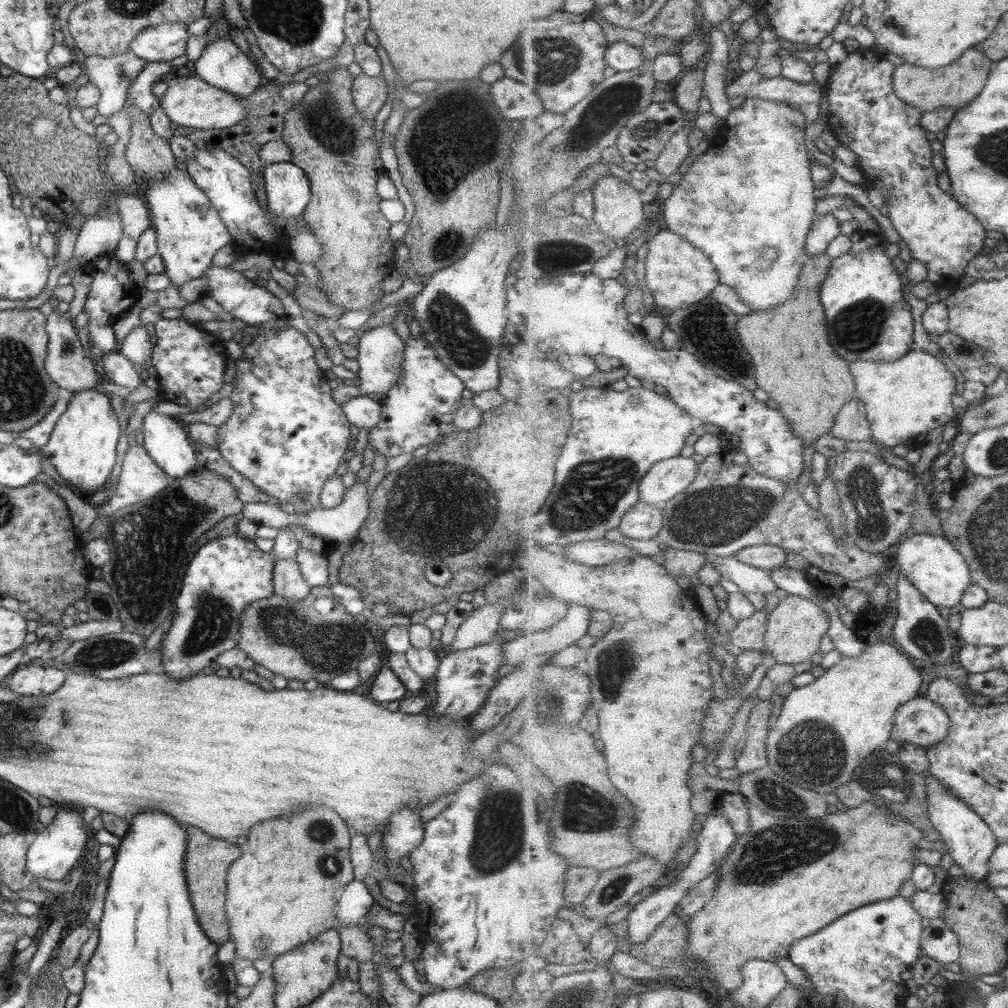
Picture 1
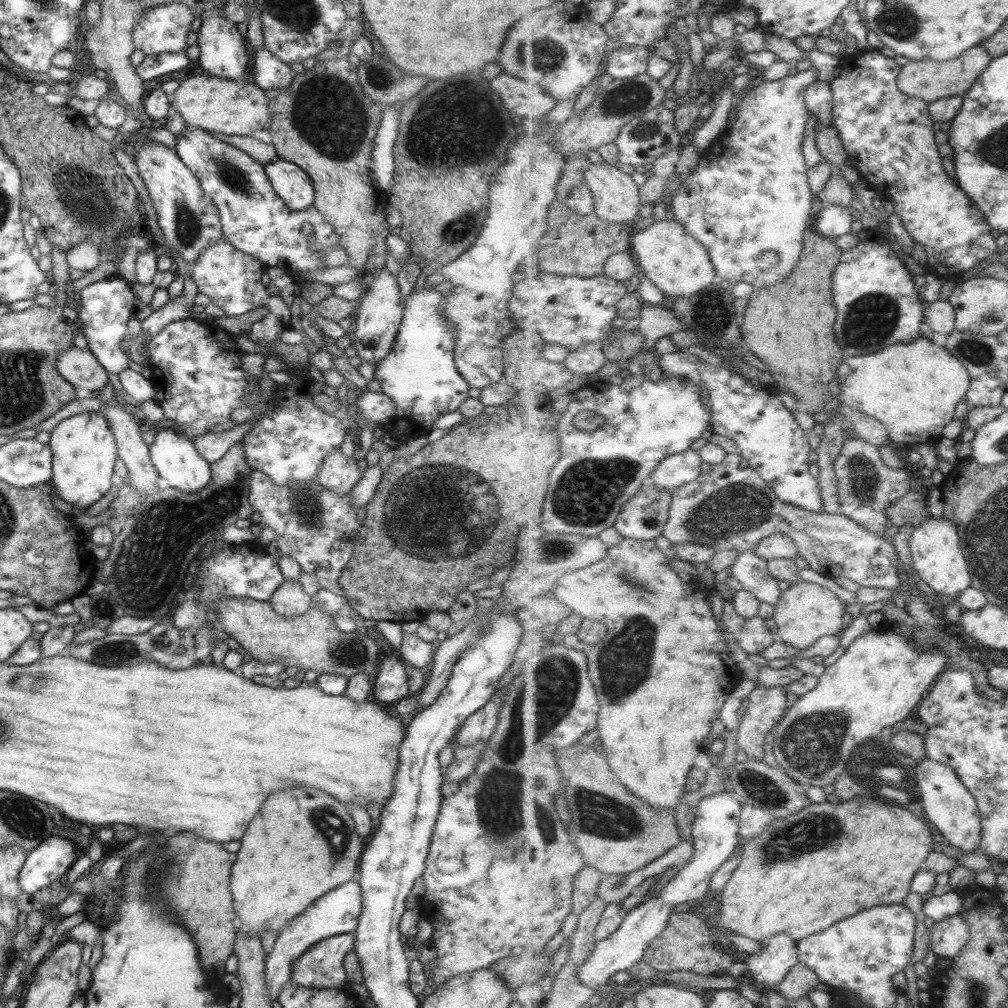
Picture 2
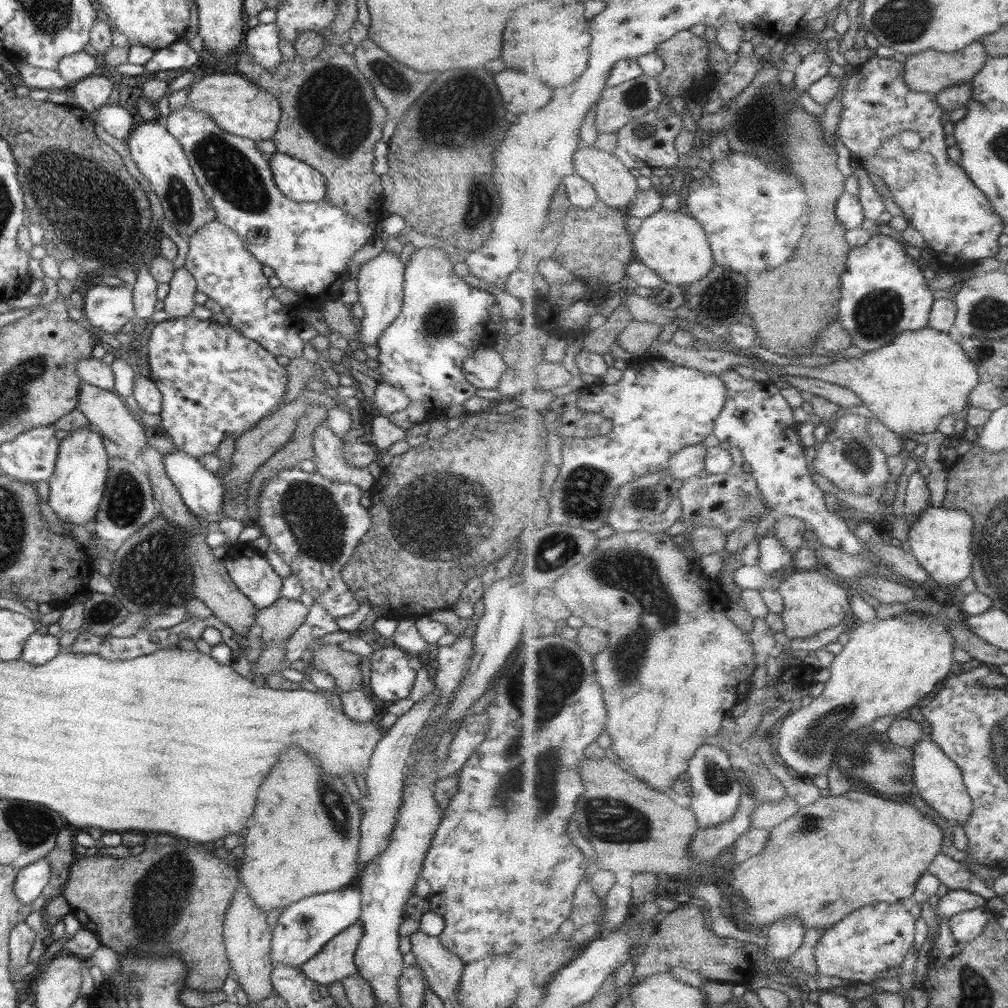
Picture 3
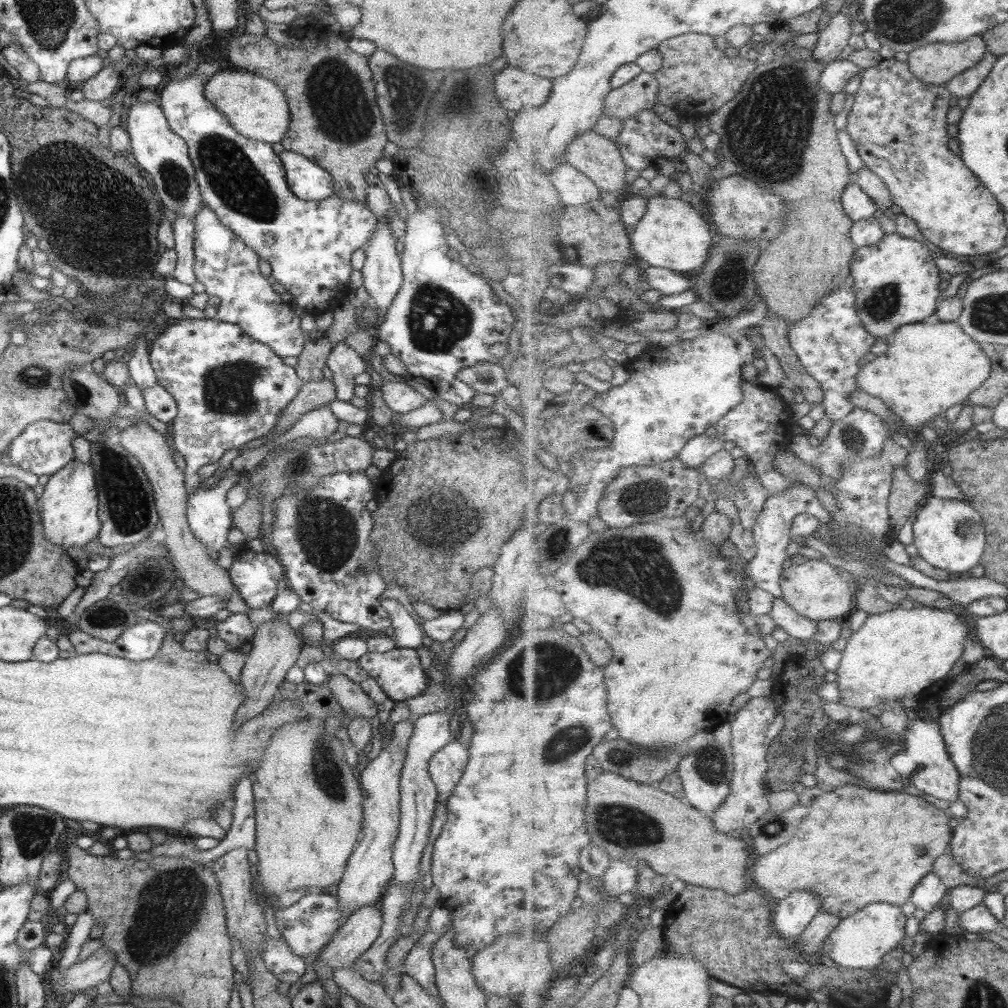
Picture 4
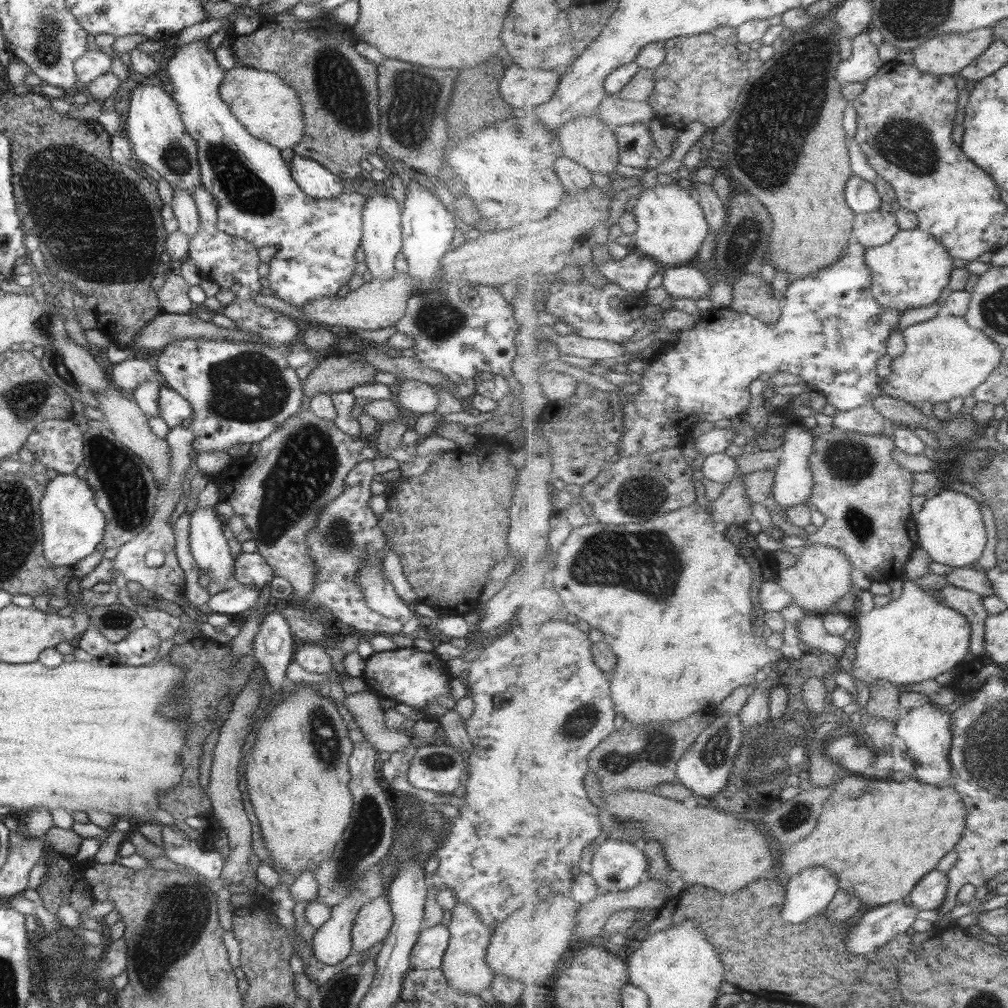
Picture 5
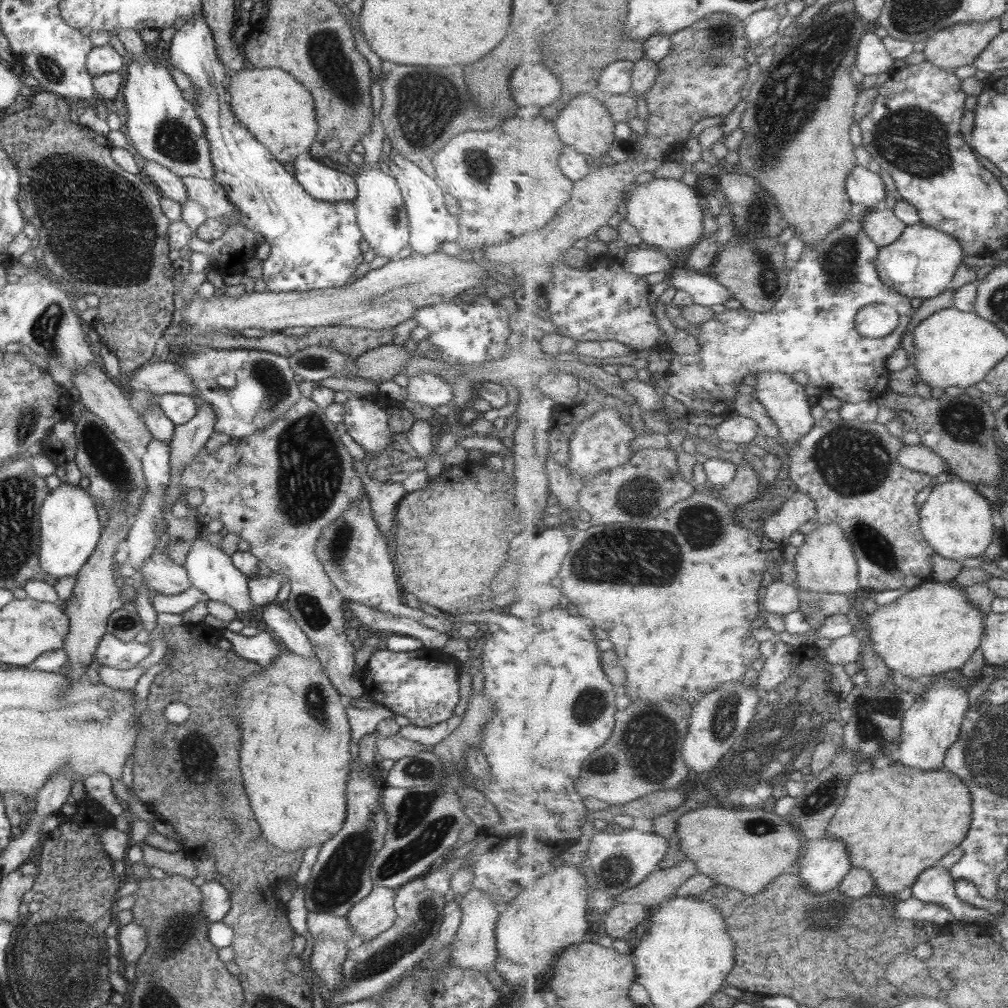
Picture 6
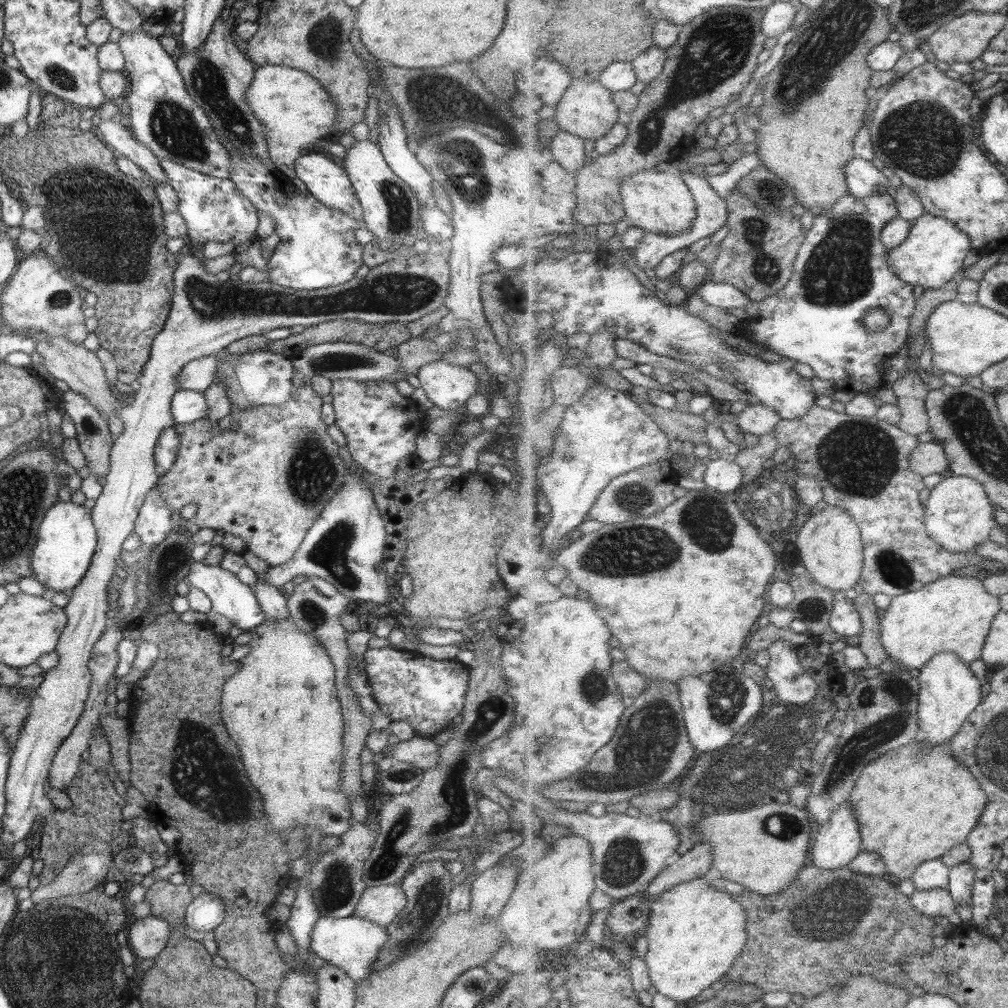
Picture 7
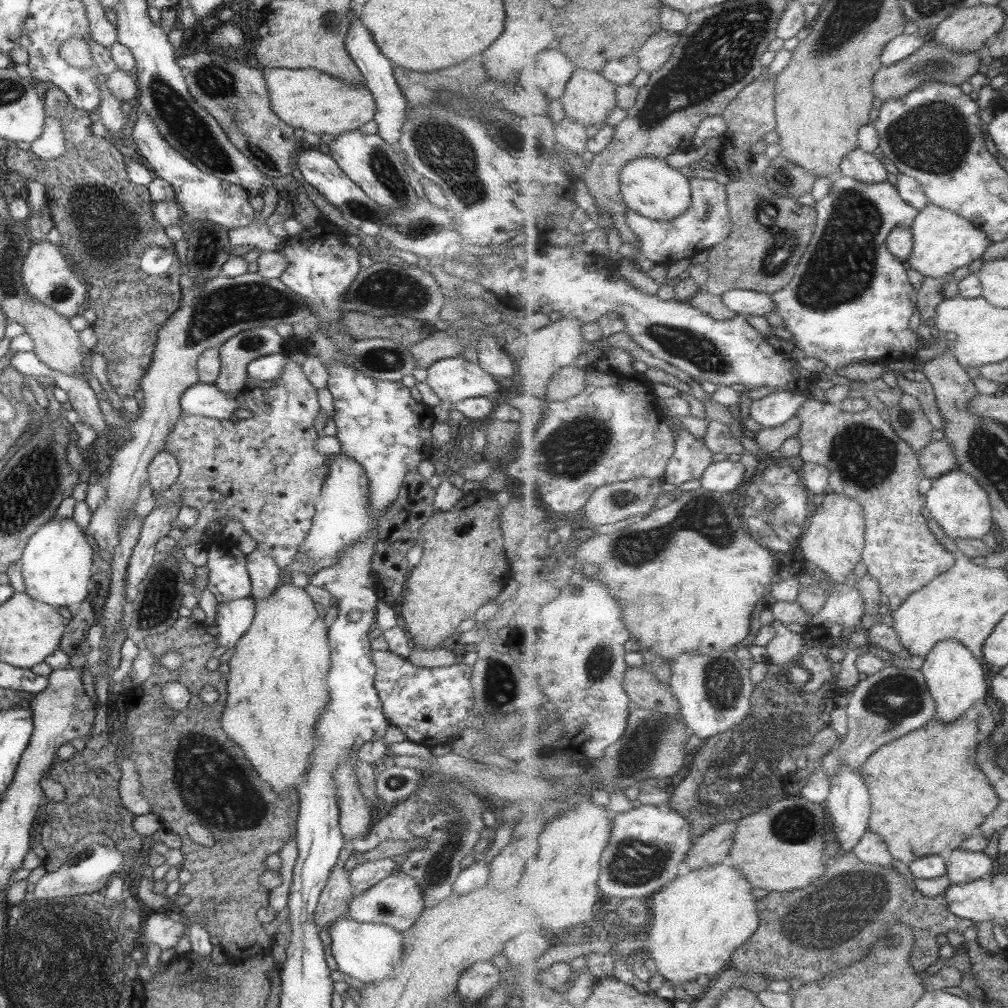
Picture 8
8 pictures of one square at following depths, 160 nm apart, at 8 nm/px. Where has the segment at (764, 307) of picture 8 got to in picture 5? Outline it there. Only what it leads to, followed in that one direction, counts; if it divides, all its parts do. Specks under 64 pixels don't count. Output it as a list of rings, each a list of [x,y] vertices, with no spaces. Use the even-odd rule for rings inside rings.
[[[671,267],[663,272],[662,285],[674,299],[697,300],[709,296],[713,287],[711,275],[697,267]]]

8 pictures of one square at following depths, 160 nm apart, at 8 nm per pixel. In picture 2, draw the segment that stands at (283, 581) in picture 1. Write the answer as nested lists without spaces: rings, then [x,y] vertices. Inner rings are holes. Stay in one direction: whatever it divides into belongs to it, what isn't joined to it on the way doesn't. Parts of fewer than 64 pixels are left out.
[[[284,580],[283,584],[279,584],[279,588],[273,592],[268,603],[271,605],[271,610],[285,620],[301,616],[312,606],[312,600],[303,592],[301,584],[291,580]]]

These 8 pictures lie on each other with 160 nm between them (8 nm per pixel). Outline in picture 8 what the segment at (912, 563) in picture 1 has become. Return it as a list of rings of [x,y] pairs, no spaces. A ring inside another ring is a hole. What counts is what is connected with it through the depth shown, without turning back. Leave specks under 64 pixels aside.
[[[955,468],[943,476],[933,479],[924,501],[929,517],[932,517],[951,539],[981,539],[989,530],[993,531],[995,522],[990,494],[975,480],[974,476]]]

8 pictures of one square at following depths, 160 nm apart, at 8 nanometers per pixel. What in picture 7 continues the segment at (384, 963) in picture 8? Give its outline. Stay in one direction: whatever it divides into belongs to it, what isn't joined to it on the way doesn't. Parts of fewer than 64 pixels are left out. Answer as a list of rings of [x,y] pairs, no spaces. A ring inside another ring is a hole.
[[[352,914],[343,918],[319,916],[310,930],[310,949],[321,960],[344,970],[355,982],[369,974],[368,962],[375,958],[379,947],[387,940],[386,936],[384,927]]]

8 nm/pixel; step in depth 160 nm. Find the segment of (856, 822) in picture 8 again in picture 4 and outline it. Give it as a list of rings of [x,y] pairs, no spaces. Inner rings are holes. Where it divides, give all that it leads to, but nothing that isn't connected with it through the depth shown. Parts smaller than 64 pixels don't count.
[[[795,890],[791,896],[777,902],[775,928],[778,928],[783,939],[799,941],[799,937],[821,910],[822,900],[816,892]]]

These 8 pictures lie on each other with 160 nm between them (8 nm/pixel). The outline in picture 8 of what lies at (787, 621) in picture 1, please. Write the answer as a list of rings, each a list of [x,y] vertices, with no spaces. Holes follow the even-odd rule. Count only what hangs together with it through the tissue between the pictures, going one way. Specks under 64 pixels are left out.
[[[827,491],[810,519],[810,525],[802,531],[799,547],[804,560],[827,573],[834,583],[846,583],[855,566],[862,562],[866,548],[864,506],[850,496]]]

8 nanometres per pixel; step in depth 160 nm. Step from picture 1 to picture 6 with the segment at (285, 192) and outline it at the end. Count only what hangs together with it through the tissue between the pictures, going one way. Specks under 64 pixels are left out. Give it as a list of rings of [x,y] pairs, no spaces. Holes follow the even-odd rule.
[[[302,153],[293,159],[293,176],[302,189],[322,202],[352,202],[357,194],[354,178],[327,167],[321,161]]]

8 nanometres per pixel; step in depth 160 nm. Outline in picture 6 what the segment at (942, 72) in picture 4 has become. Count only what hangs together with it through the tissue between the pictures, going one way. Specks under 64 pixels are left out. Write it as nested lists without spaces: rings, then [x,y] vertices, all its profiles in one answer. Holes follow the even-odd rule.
[[[1000,18],[987,22],[959,22],[925,40],[925,60],[947,70],[974,65],[977,57],[1003,31]]]

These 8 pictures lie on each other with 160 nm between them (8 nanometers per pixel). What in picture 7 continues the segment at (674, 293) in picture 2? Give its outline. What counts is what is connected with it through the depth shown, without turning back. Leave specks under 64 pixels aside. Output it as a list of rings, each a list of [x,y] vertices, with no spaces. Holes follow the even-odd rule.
[[[655,168],[637,172],[628,176],[621,184],[623,205],[627,212],[627,221],[634,227],[657,234],[679,236],[691,228],[697,219],[697,206],[689,185],[676,171],[657,171]]]

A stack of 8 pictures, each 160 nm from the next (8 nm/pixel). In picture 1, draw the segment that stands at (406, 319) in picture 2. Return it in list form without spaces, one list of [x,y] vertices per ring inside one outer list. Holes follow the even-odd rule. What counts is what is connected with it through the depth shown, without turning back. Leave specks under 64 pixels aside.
[[[409,335],[403,354],[403,363],[401,363],[402,376],[380,402],[380,419],[375,426],[372,426],[367,432],[367,443],[373,448],[374,456],[383,456],[387,461],[393,456],[399,454],[409,454],[417,450],[419,446],[429,445],[432,447],[439,439],[437,425],[438,418],[443,413],[449,413],[455,408],[455,402],[461,399],[461,391],[464,389],[463,383],[453,376],[443,365],[435,359],[435,353],[424,343],[424,340],[418,336]]]

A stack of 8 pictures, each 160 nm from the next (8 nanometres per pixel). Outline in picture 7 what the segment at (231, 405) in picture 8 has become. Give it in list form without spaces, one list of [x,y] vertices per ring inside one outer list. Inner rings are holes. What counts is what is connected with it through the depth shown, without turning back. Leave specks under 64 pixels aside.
[[[177,389],[170,402],[172,424],[191,424],[194,420],[203,419],[206,406],[201,392]]]

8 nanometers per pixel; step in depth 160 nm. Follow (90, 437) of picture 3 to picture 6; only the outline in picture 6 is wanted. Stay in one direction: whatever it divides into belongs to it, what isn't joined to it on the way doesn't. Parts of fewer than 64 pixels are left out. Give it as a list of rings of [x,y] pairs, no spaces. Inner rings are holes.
[[[62,482],[43,499],[38,521],[39,568],[55,580],[76,575],[97,547],[102,531],[89,493],[79,485]]]

